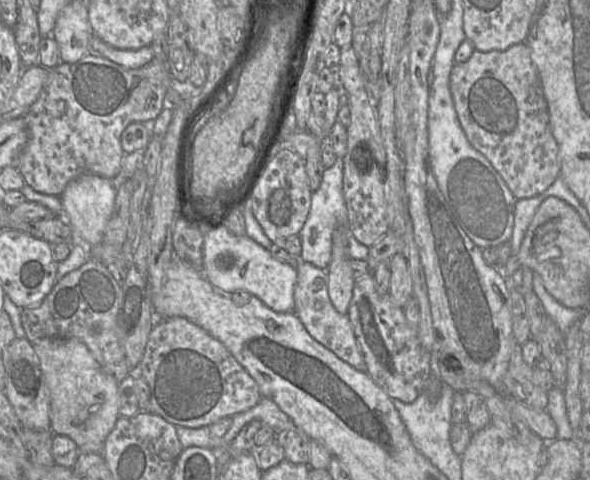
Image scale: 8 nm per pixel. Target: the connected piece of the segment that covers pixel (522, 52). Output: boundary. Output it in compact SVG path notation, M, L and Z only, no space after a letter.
M525 43L513 45L505 51L474 50L467 61L452 68L450 91L468 141L489 160L517 200L541 194L561 175L560 151L552 133L539 75L531 60L531 50Z

